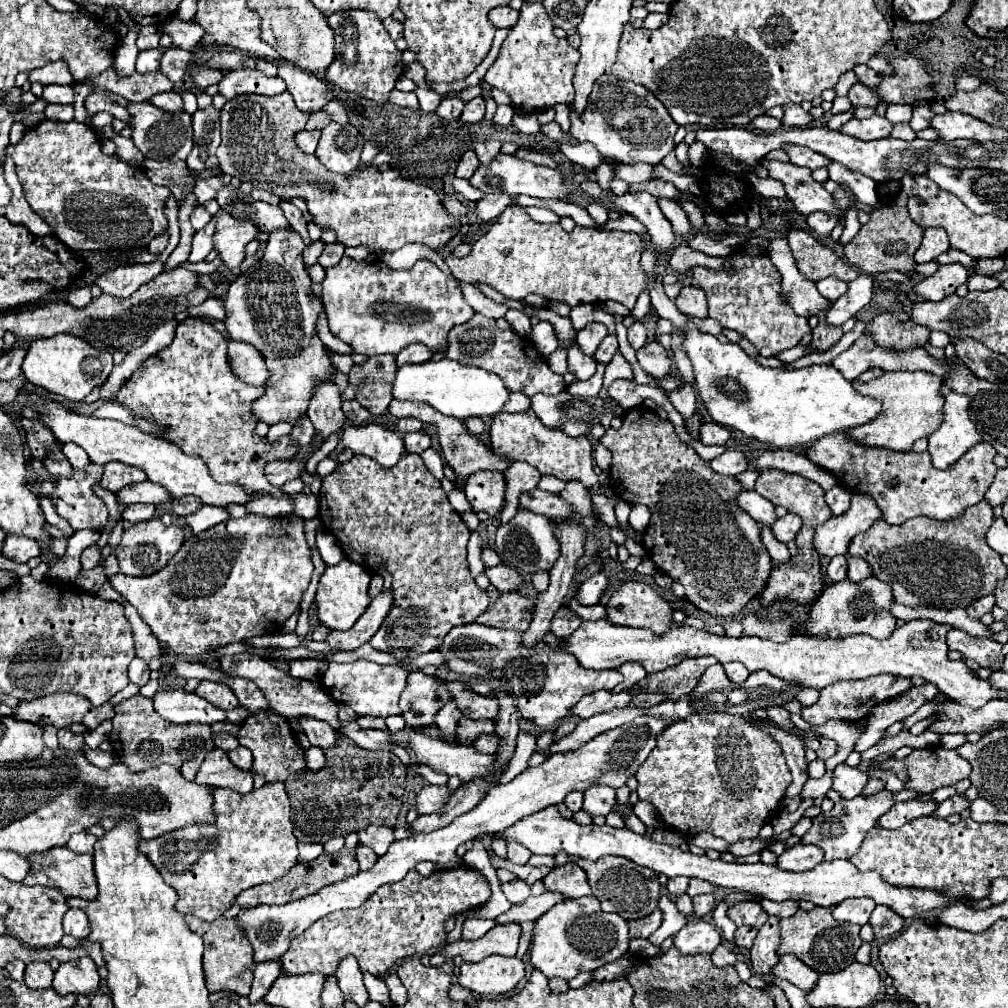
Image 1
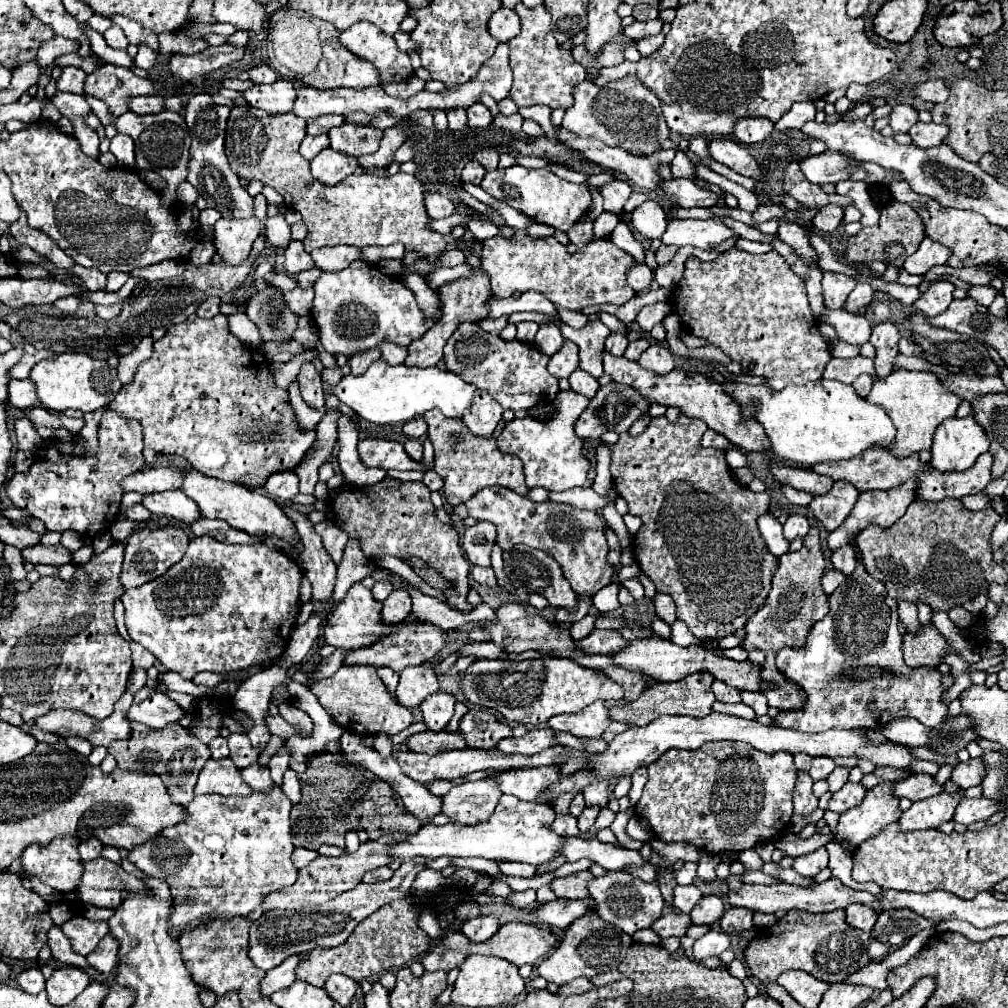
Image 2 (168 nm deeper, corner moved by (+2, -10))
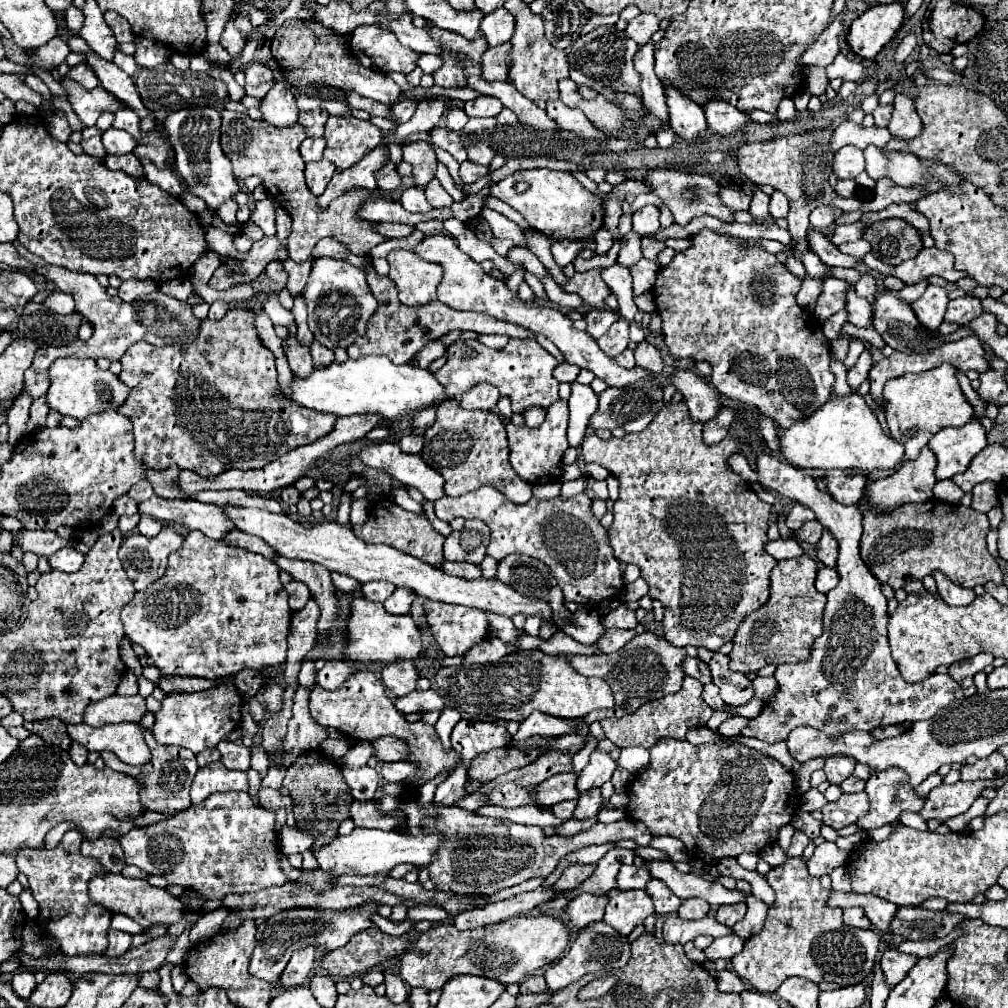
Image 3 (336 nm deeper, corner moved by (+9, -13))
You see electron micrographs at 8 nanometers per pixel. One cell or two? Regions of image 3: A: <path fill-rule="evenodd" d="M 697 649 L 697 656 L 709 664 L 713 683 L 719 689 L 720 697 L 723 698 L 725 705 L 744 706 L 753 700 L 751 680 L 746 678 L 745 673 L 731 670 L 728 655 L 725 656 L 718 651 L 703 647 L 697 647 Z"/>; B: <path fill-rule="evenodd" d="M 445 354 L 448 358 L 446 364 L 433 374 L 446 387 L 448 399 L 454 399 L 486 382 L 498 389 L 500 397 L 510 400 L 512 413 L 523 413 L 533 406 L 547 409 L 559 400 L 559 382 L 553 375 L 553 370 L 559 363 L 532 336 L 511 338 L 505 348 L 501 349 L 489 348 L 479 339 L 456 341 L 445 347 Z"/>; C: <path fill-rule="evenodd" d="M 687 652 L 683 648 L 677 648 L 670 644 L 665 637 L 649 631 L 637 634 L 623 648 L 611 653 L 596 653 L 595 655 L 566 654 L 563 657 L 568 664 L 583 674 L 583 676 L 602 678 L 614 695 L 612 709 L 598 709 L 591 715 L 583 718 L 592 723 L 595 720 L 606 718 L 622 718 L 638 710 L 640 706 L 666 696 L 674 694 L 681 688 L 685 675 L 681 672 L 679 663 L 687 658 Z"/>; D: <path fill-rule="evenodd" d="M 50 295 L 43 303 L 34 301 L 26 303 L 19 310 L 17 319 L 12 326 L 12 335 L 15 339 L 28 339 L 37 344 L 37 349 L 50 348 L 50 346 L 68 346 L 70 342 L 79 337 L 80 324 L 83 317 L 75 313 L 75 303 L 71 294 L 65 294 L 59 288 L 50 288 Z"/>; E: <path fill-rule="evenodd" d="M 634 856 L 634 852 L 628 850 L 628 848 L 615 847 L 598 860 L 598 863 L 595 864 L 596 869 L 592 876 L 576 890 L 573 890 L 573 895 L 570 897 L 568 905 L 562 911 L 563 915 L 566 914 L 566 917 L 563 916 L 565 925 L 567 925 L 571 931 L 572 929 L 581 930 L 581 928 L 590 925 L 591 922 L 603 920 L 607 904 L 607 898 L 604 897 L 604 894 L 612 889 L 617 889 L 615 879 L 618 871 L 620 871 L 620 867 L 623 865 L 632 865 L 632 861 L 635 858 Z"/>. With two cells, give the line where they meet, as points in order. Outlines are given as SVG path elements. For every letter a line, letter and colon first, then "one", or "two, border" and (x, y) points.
A: one
B: one
C: one
D: two, border (43, 303), (45, 307), (54, 312), (62, 314), (74, 313)
E: two, border (573, 895), (580, 892), (603, 895)

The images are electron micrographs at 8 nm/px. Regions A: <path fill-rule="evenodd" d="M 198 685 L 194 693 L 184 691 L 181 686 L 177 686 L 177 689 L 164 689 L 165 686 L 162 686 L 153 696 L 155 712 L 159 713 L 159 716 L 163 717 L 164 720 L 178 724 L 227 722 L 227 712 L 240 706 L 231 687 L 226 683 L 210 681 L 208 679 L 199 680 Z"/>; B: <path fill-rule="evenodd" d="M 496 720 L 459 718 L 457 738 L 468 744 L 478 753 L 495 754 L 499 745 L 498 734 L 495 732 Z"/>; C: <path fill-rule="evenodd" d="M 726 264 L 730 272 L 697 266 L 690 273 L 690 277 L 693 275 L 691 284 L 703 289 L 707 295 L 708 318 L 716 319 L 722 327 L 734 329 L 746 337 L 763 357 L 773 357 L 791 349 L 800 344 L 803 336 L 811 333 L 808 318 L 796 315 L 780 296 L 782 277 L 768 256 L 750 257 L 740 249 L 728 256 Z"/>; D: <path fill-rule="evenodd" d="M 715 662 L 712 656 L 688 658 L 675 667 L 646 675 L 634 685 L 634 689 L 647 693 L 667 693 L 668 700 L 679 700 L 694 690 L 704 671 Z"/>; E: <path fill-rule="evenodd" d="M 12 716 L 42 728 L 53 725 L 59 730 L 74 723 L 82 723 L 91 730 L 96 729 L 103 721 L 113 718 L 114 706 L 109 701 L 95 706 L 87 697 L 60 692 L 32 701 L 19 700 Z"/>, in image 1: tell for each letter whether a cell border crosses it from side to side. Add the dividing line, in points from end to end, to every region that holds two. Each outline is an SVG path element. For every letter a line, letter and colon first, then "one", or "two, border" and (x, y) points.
A: two, border (194, 692), (210, 702), (226, 712)
B: two, border (495, 734), (480, 734), (469, 745)
C: one
D: one
E: one

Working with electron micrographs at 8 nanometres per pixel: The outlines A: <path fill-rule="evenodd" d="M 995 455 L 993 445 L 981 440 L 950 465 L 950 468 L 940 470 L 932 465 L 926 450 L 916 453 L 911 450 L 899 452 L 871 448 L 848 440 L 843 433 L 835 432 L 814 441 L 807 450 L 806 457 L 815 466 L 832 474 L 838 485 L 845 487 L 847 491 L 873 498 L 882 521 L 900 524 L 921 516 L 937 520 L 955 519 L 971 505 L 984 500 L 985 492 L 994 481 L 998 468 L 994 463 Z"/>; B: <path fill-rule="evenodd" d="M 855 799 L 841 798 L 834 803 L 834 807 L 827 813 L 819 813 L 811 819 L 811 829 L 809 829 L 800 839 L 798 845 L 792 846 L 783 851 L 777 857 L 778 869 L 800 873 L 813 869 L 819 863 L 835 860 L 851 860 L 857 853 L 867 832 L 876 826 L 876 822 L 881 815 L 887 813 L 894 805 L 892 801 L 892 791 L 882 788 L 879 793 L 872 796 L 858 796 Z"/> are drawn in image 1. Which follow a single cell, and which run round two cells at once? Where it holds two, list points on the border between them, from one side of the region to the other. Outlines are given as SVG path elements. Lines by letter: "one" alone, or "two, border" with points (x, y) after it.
A: one
B: two, border (800, 843), (815, 844), (822, 851), (824, 859)

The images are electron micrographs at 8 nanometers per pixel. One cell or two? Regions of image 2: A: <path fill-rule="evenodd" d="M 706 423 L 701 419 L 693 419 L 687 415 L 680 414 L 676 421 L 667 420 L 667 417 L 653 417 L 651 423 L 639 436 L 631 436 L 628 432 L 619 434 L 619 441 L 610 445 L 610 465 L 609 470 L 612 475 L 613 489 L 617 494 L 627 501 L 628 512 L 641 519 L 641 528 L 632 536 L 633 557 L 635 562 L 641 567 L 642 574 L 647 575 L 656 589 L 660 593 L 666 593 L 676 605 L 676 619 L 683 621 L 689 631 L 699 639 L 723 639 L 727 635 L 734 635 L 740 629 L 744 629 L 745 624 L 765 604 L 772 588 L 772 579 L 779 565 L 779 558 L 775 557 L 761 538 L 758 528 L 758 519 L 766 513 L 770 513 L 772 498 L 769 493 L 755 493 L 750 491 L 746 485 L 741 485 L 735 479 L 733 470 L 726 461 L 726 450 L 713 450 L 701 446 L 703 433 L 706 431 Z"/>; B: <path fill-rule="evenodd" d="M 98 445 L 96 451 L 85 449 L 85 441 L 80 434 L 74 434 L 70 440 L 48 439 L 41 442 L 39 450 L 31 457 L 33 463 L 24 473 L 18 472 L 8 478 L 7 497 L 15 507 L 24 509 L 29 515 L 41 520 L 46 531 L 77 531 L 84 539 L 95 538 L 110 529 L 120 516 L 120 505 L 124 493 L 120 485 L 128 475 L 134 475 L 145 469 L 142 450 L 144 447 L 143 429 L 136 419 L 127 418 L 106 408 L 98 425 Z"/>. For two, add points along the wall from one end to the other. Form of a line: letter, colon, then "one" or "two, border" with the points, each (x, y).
A: one
B: one

